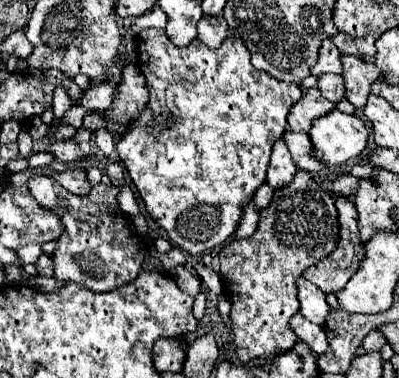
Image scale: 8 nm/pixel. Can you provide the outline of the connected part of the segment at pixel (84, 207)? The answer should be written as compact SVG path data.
M37 174L29 178L31 196L53 214L61 216L65 232L57 240L57 250L53 252L55 278L61 282L75 282L93 292L109 292L137 278L143 262L147 258L147 244L141 234L137 234L123 214L117 202L121 186L103 184L91 188L87 196L71 194L61 188L53 178Z

